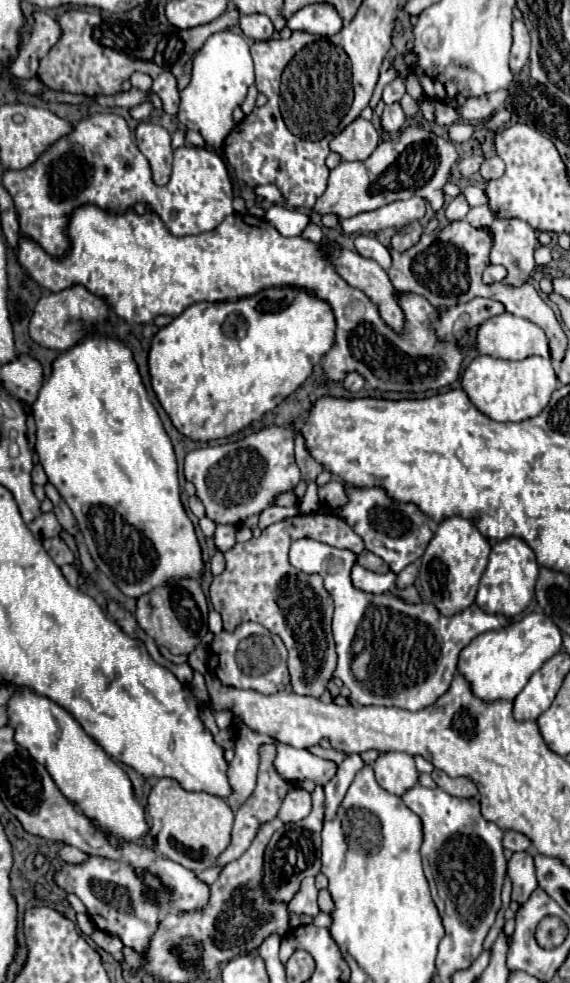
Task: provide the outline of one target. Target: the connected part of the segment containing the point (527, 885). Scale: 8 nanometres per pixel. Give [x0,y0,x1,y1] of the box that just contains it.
[508,852,538,904]

